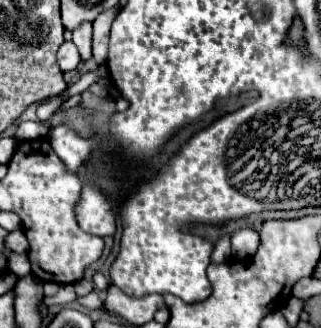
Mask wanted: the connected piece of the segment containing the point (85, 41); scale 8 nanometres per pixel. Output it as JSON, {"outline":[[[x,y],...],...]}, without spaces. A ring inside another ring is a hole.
{"outline":[[[81,24],[77,32],[73,32],[73,44],[77,46],[81,60],[91,60],[91,24]]]}

